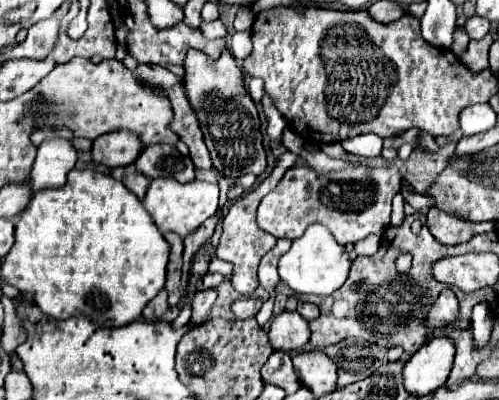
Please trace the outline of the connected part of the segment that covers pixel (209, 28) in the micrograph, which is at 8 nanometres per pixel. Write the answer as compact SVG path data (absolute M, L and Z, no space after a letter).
M217 19L217 21L211 21L211 23L201 23L201 31L205 33L207 39L219 39L219 37L225 37L227 31L225 31L225 25Z

